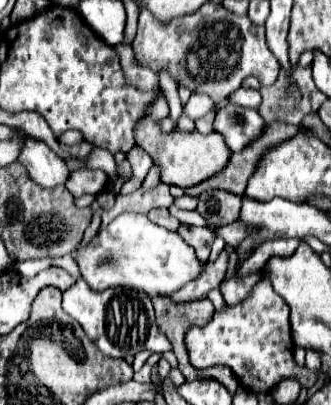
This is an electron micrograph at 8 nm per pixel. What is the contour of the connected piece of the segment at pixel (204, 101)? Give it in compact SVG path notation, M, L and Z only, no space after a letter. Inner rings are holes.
M193 93L191 98L189 98L189 102L185 104L183 112L185 112L191 120L197 120L197 118L205 116L207 112L217 112L215 102L213 102L208 95ZM189 102L191 102L191 104L189 104Z

